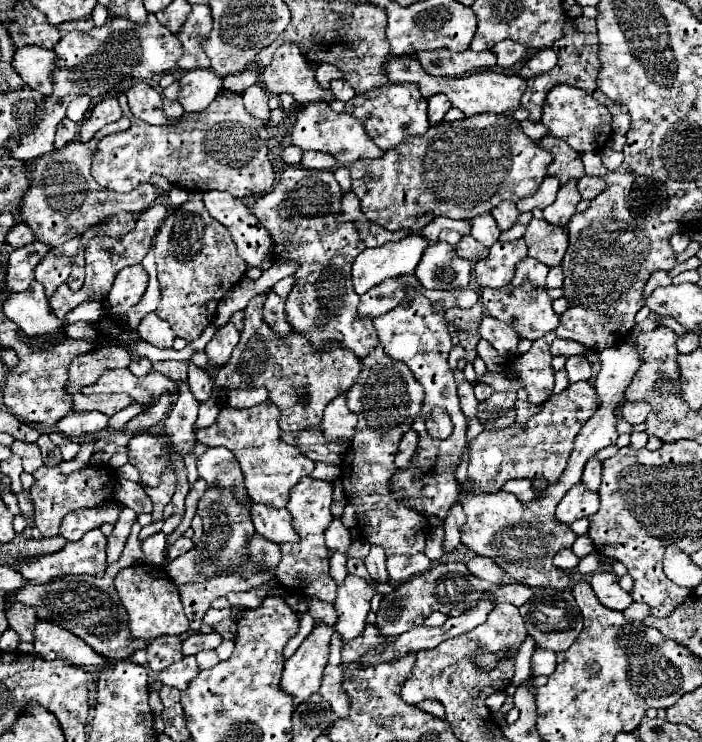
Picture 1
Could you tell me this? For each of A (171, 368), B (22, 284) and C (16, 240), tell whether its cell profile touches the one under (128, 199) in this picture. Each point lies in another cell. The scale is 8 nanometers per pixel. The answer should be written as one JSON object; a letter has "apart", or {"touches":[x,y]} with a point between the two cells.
{"A":"apart","B":{"touches":[42,243]},"C":{"touches":[28,227]}}

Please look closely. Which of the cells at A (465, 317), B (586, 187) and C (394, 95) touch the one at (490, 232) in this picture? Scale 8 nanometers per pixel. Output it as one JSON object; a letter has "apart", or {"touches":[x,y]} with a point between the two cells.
{"A":"apart","B":"apart","C":"apart"}

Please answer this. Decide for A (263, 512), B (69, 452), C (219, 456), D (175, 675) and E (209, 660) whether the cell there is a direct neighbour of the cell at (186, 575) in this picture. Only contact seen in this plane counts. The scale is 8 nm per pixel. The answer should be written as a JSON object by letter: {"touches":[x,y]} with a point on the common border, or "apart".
{"A":{"touches":[251,517]},"B":"apart","C":{"touches":[233,490]},"D":"apart","E":"apart"}

